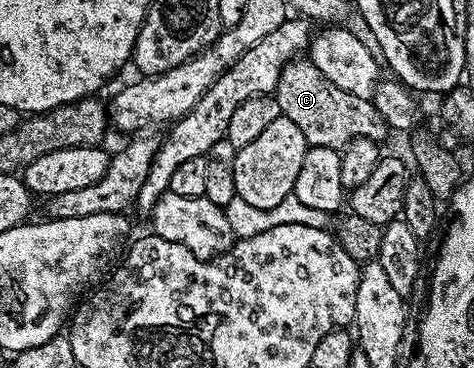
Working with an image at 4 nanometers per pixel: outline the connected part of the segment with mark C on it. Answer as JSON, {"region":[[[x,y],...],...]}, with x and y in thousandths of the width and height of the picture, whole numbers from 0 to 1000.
{"region":[[[652,163],[620,166],[595,190],[580,264],[593,318],[616,326],[639,356],[654,397],[717,410],[745,375],[778,375],[804,391],[825,364],[814,313],[802,310],[781,269],[751,266],[741,250],[724,250],[724,239],[707,239],[707,228],[698,228],[698,217],[690,217],[690,207],[681,207],[681,196]]]}

